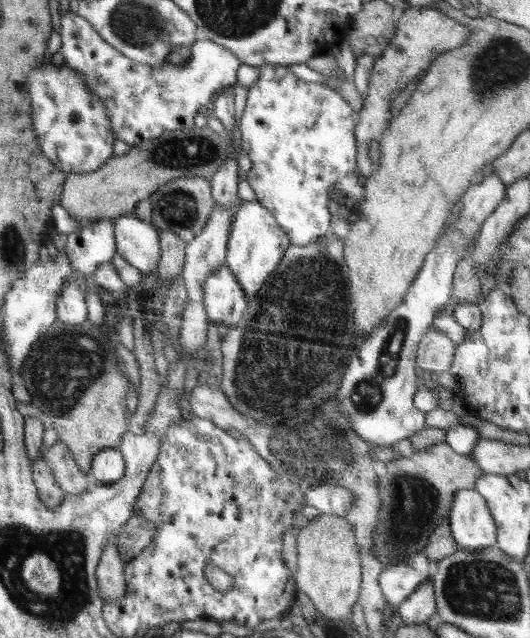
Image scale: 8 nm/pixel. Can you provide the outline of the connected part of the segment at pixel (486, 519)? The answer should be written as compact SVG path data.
M478 490L457 491L447 518L459 550L476 550L496 545L496 522Z

